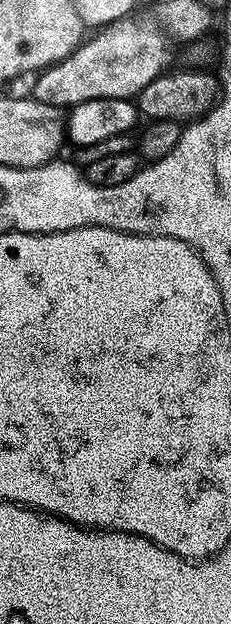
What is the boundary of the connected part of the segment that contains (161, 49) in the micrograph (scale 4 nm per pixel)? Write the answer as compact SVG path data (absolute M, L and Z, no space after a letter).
M128 16L109 23L108 26L96 29L95 34L88 37L67 58L53 63L46 69L38 71L33 96L41 104L53 104L64 108L72 108L84 104L87 100L105 100L106 98L138 99L145 84L153 84L159 74L164 73L172 65L171 48L173 42L164 34L154 17L135 18Z

